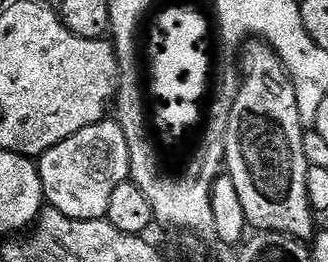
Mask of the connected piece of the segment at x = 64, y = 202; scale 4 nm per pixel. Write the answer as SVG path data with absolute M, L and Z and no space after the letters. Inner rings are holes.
M104 120L89 128L81 128L77 136L61 140L49 152L37 160L43 197L50 209L61 212L73 220L106 219L109 200L117 189L117 184L128 181L131 176L131 157L125 132L121 132L118 122Z

